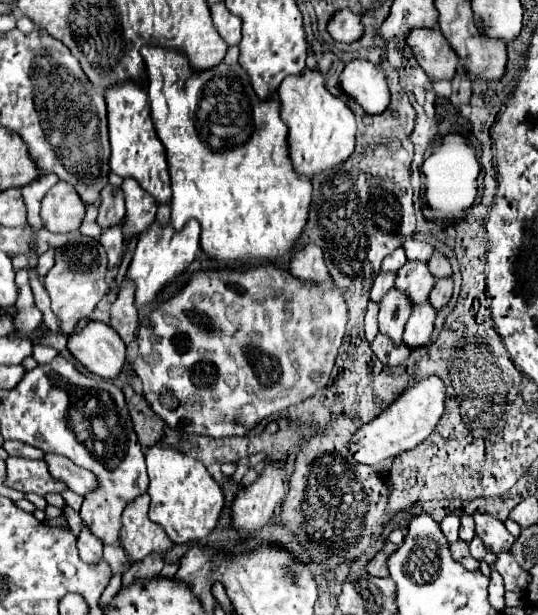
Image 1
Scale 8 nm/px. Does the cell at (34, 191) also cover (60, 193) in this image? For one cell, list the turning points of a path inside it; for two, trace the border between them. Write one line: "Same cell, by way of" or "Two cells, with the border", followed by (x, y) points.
Two cells, with the border (44, 227), (40, 217), (41, 200), (45, 197), (45, 194), (57, 182), (59, 182), (60, 179)

